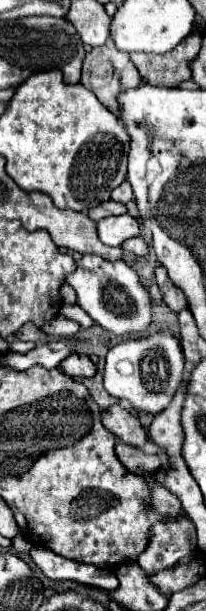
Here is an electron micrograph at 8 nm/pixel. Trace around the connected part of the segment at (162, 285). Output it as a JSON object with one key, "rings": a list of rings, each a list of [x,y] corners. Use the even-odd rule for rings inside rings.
{"rings":[[[161,265],[157,267],[155,275],[157,275],[157,285],[159,285],[159,289],[161,289],[163,297],[165,297],[165,303],[167,303],[173,311],[177,311],[177,313],[179,313],[179,309],[185,309],[185,307],[187,307],[185,295],[171,283],[171,279],[167,277],[167,271],[165,271]]]}

